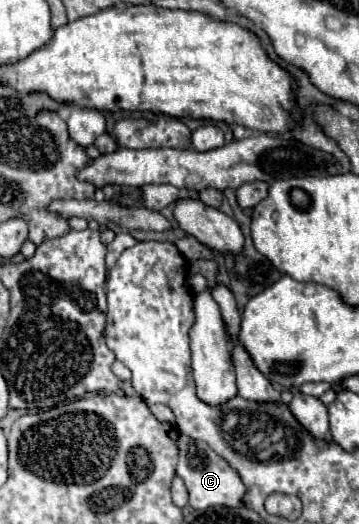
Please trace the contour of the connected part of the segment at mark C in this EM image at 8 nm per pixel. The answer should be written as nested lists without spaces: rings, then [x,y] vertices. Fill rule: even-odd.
[[[179,434],[177,440],[177,448],[179,448],[179,464],[177,464],[177,476],[183,478],[187,490],[189,490],[189,506],[191,508],[209,508],[215,504],[223,504],[223,506],[241,506],[241,498],[243,498],[243,482],[239,480],[239,474],[217,454],[213,452],[203,440],[191,440],[185,434]],[[195,446],[195,454],[189,454],[189,448]]]

